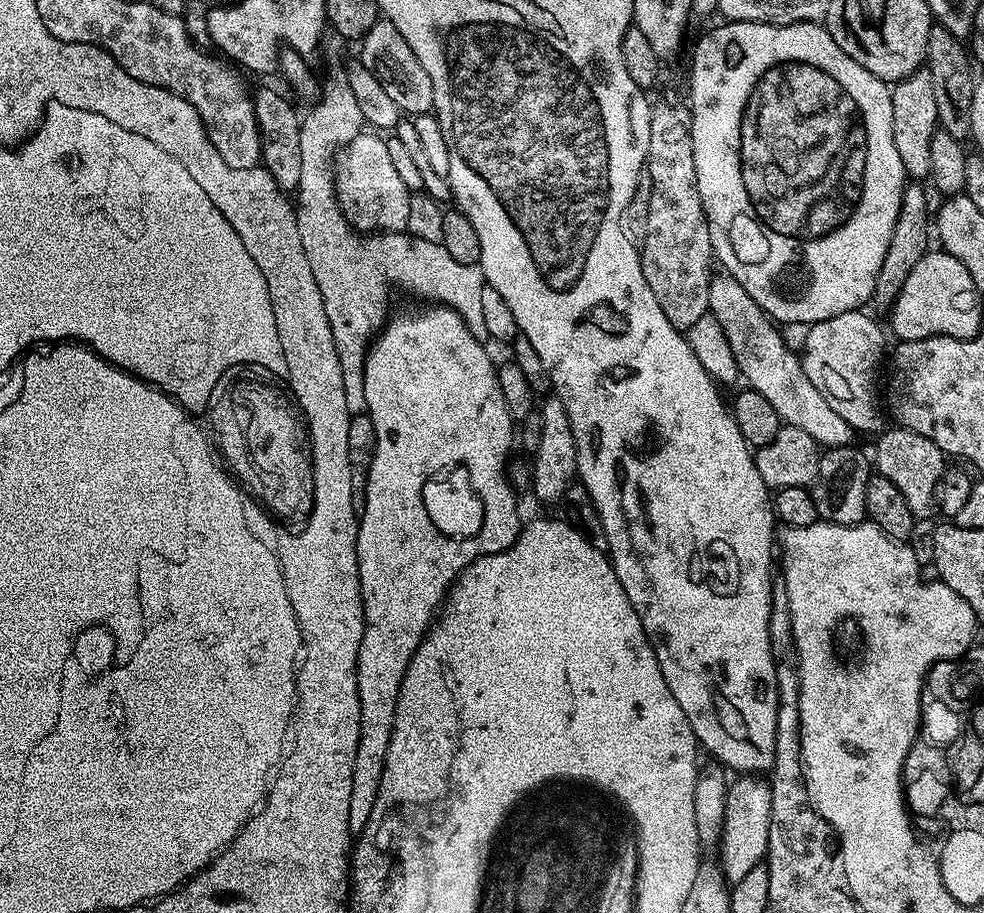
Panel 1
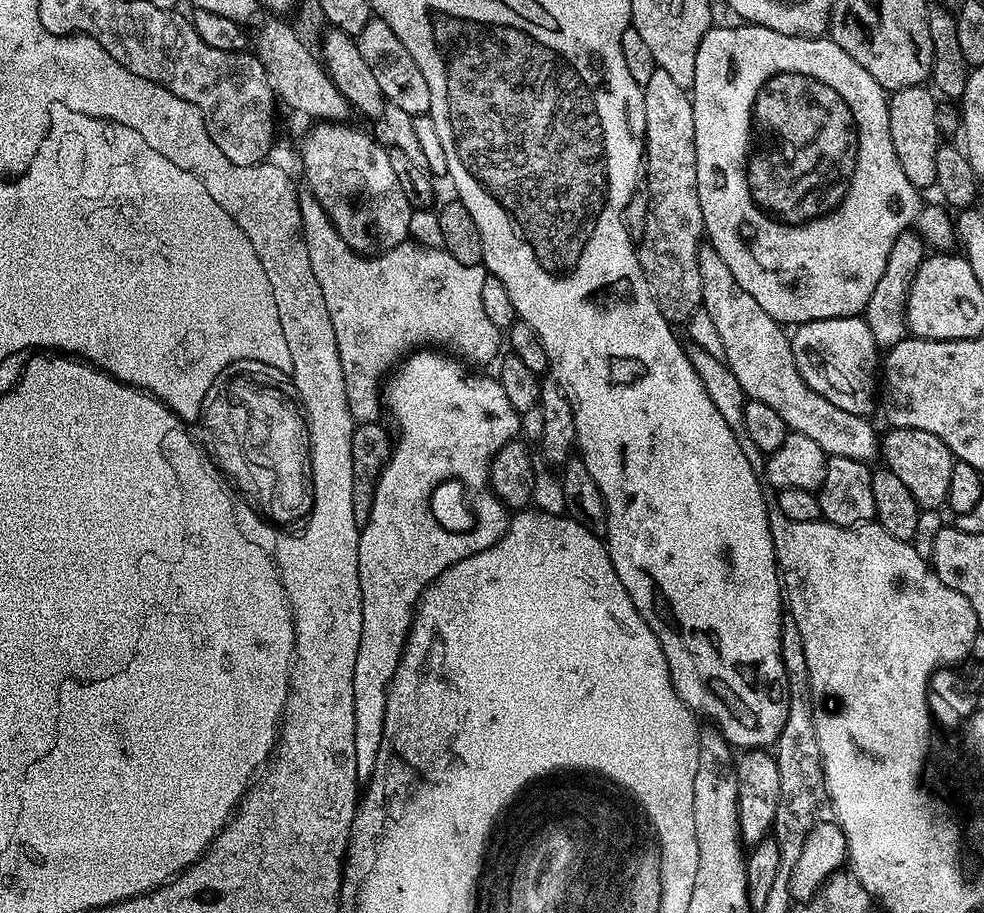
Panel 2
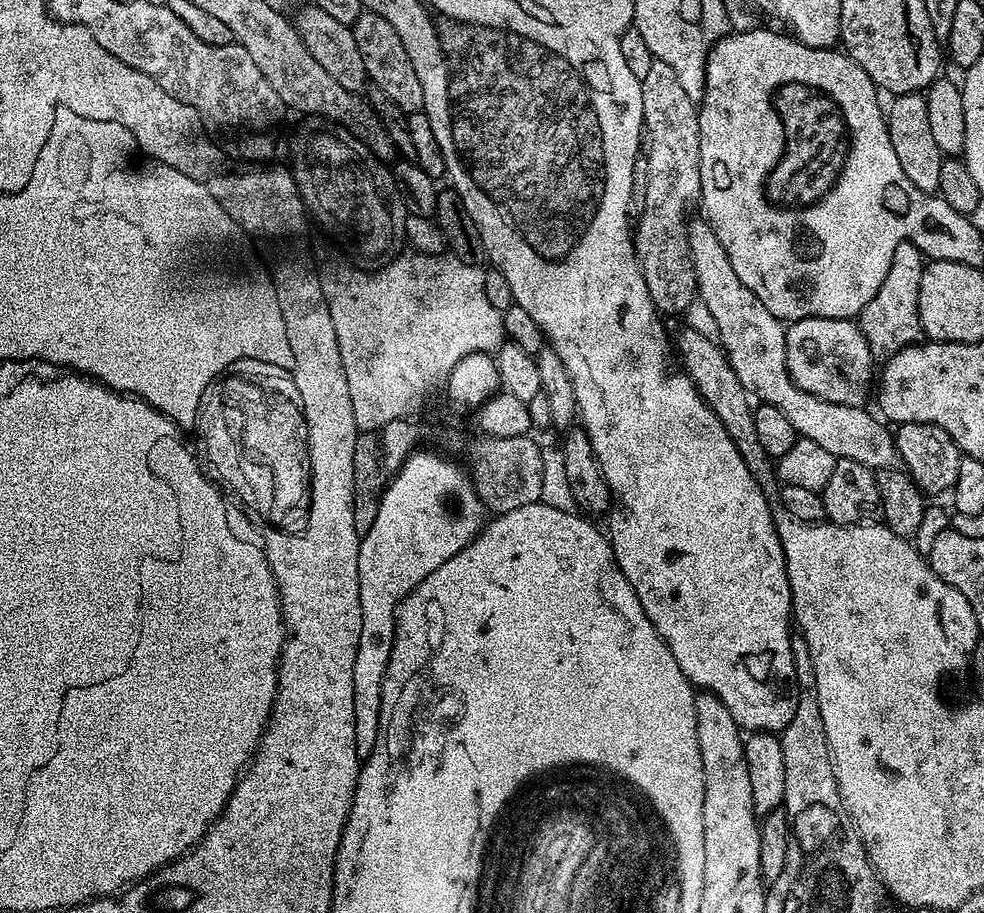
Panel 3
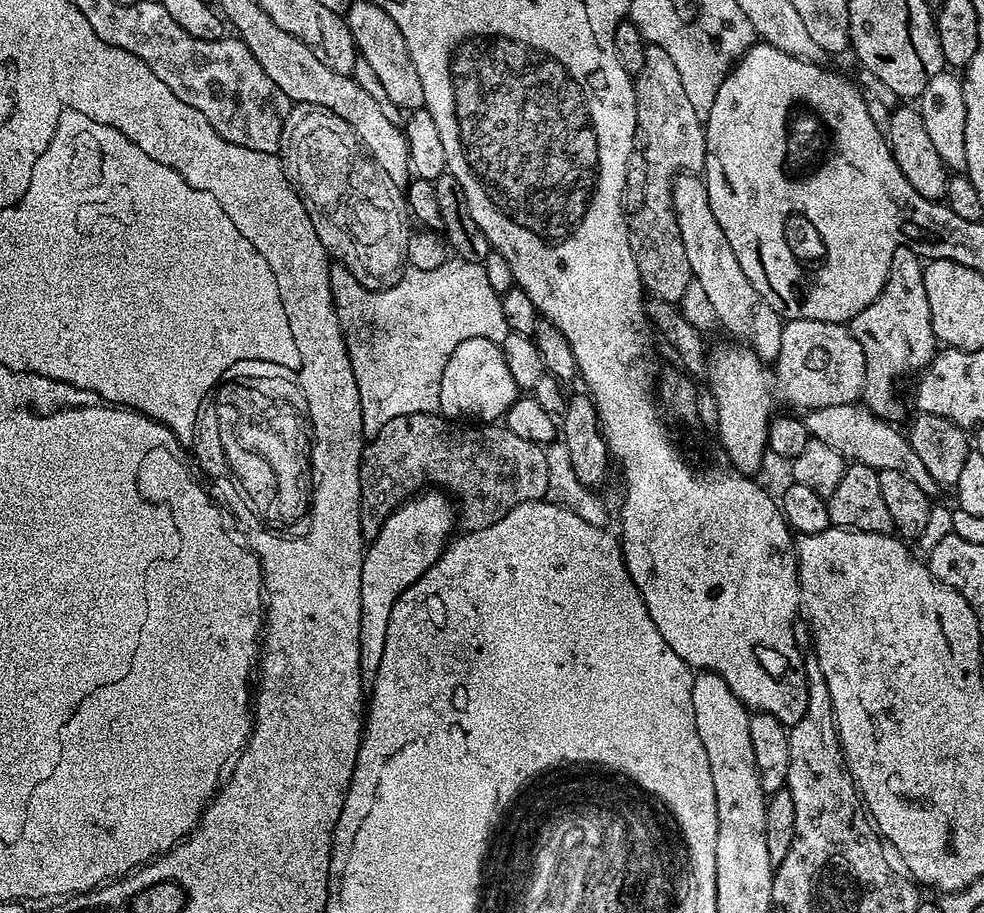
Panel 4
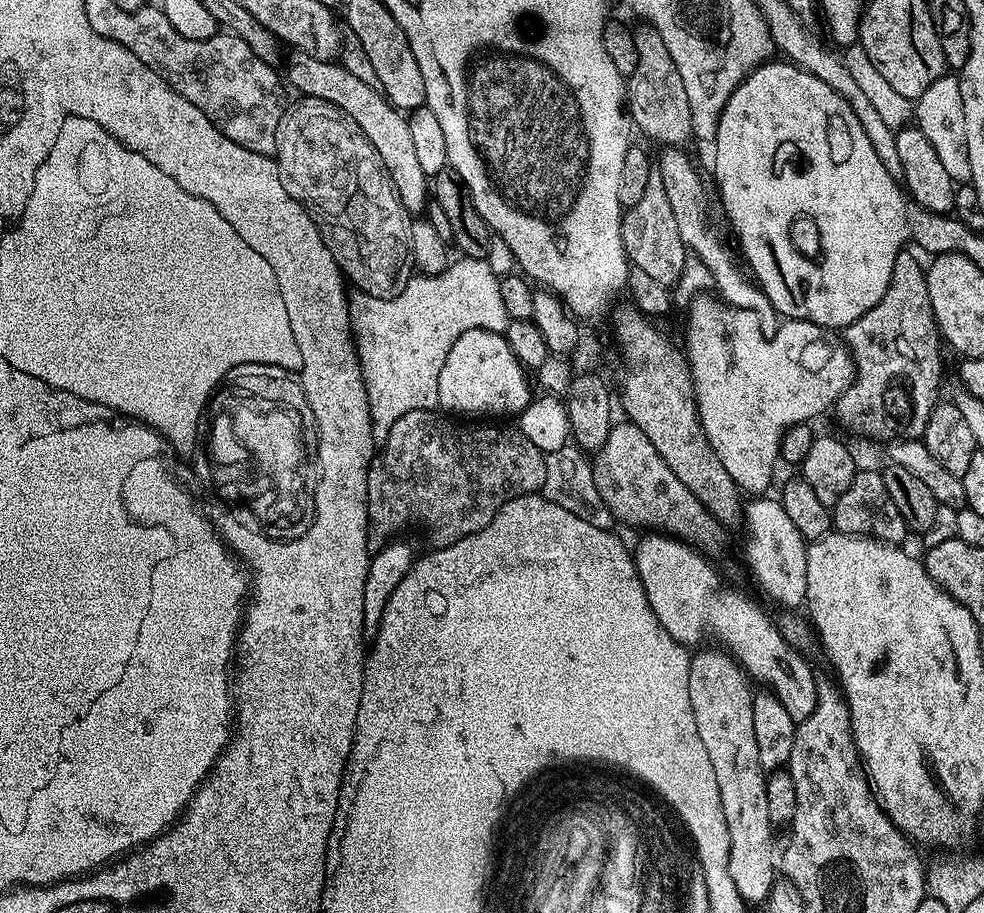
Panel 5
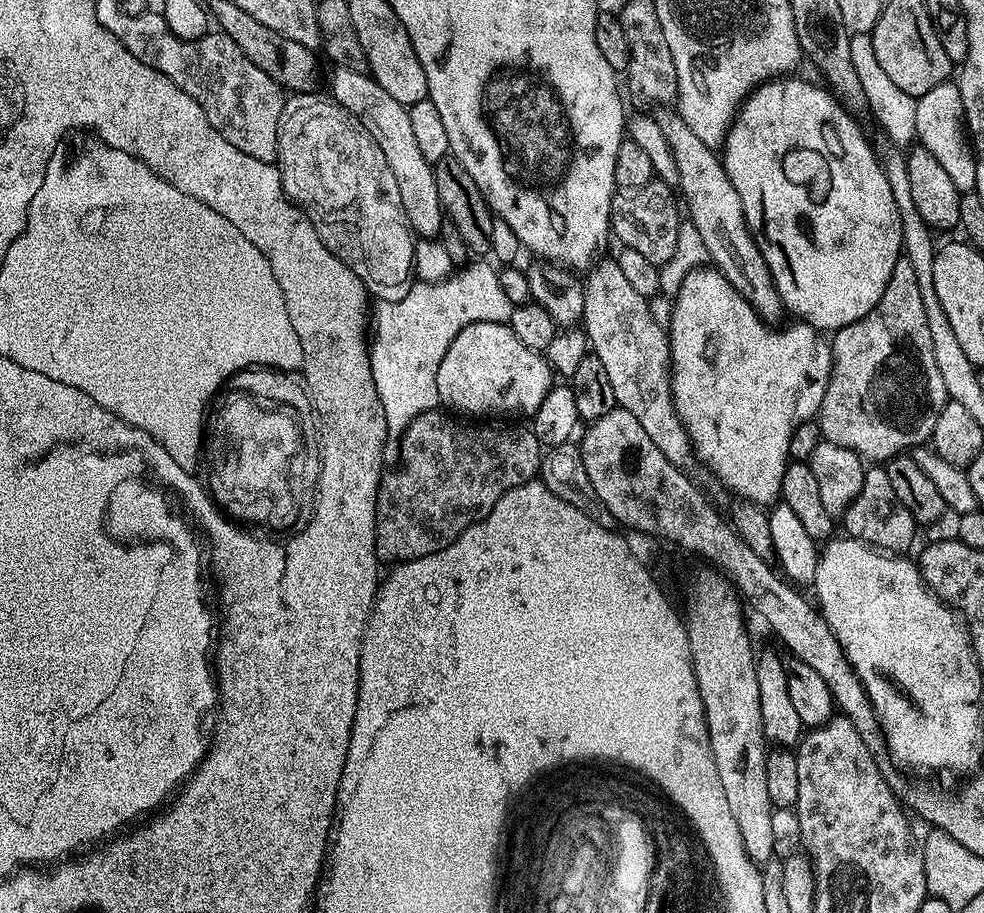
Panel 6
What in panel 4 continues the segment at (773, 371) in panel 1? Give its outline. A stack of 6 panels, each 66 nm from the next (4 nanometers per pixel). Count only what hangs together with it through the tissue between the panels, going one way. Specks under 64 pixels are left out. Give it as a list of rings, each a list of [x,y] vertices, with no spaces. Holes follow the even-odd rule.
[[[695,173],[677,175],[672,180],[671,204],[693,279],[702,286],[712,303],[718,324],[732,335],[729,337],[751,348],[761,361],[772,360],[779,352],[781,355],[786,344],[785,321],[764,301],[762,294],[750,286],[750,278],[742,274],[742,266],[738,266],[738,258],[734,258],[734,249],[714,220],[703,179]],[[863,403],[835,404],[825,408],[813,407],[809,416],[803,417],[803,422],[808,428],[808,435],[818,442],[826,442],[838,454],[844,456],[845,461],[865,464],[877,470],[898,470],[898,474],[906,474],[930,498],[936,498],[942,485],[936,475],[928,469],[926,462],[914,454],[912,444],[908,441],[903,431],[899,432],[895,423],[883,420],[865,408]]]

